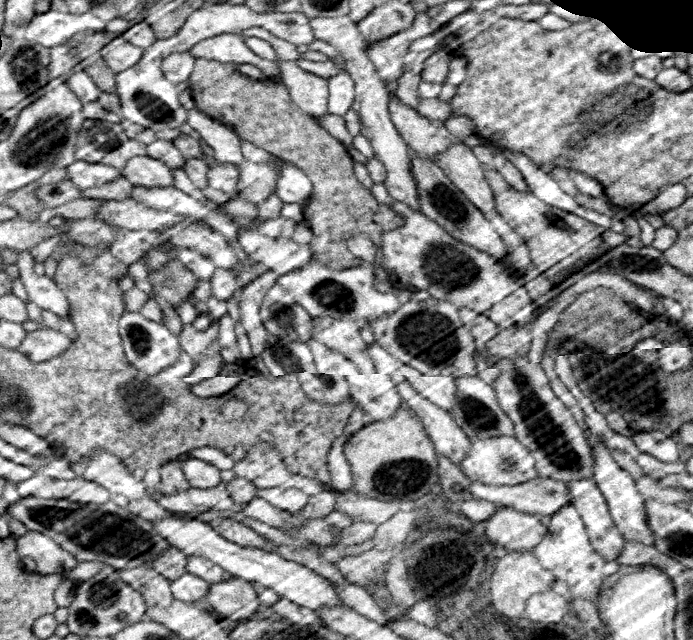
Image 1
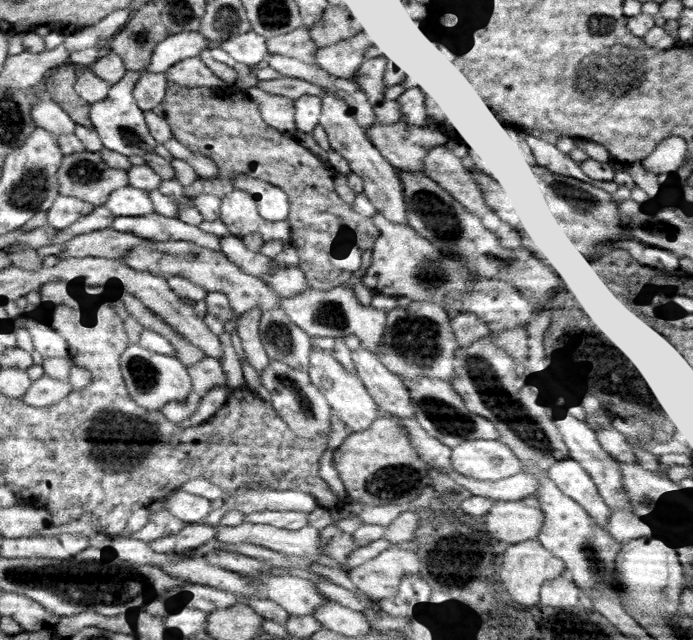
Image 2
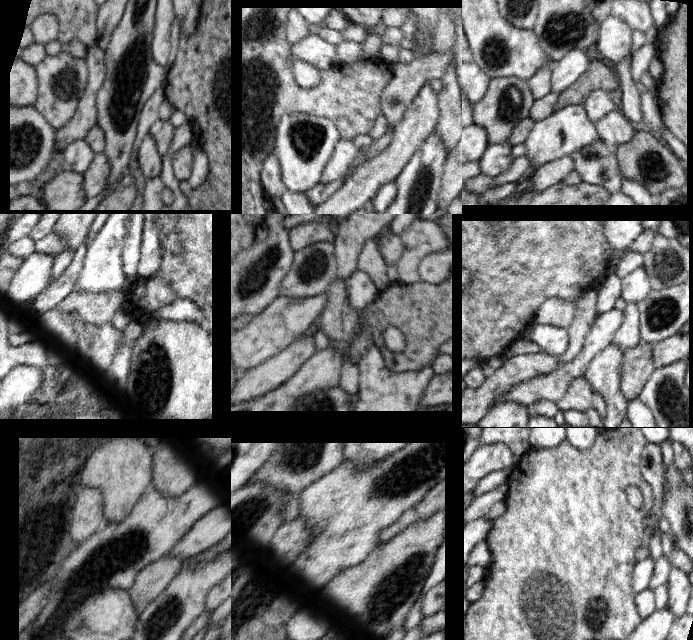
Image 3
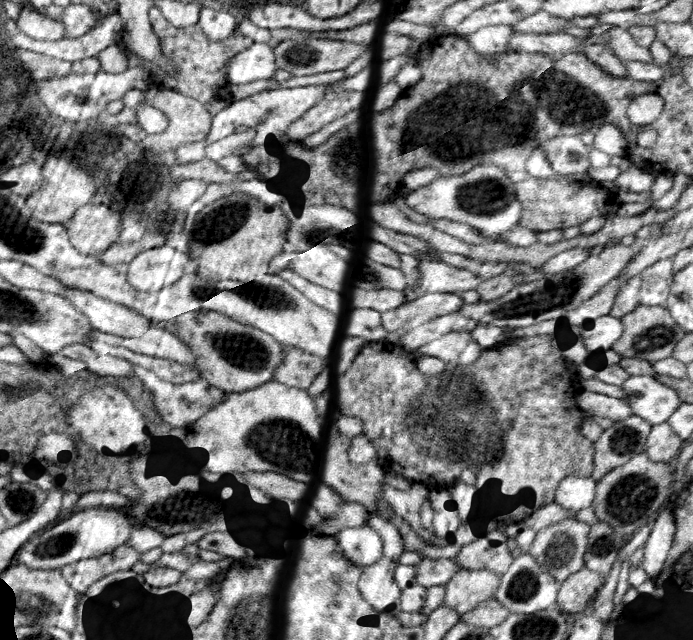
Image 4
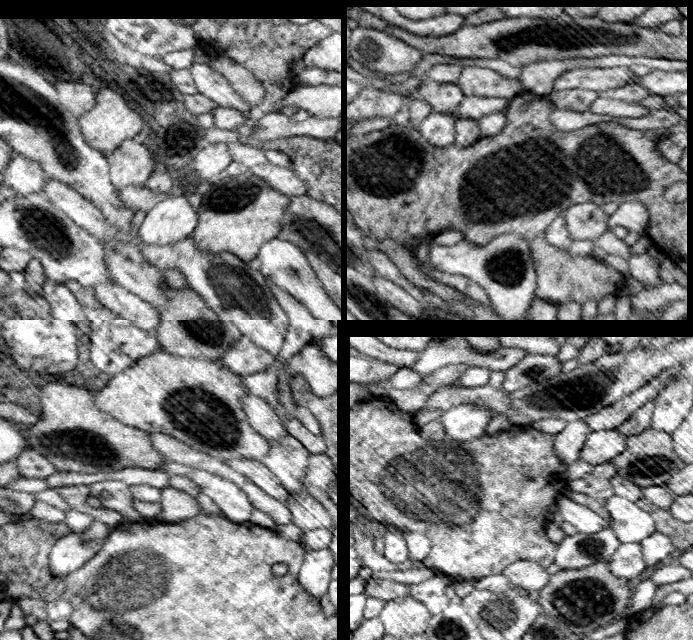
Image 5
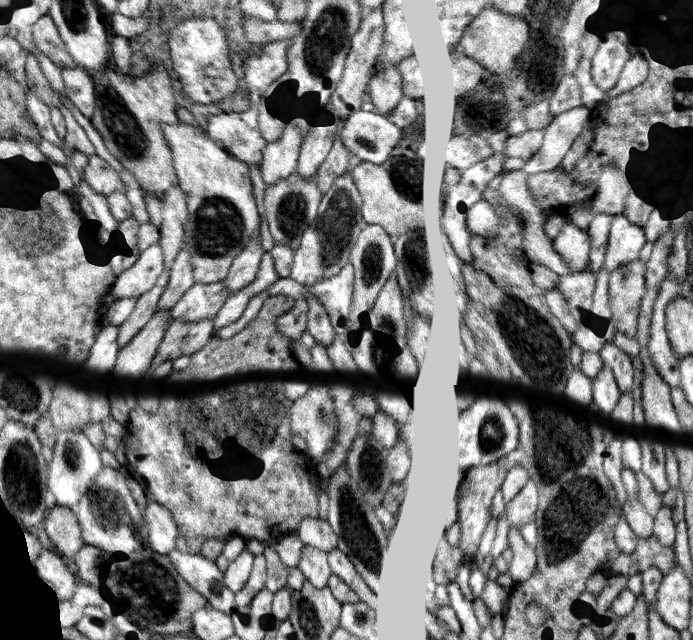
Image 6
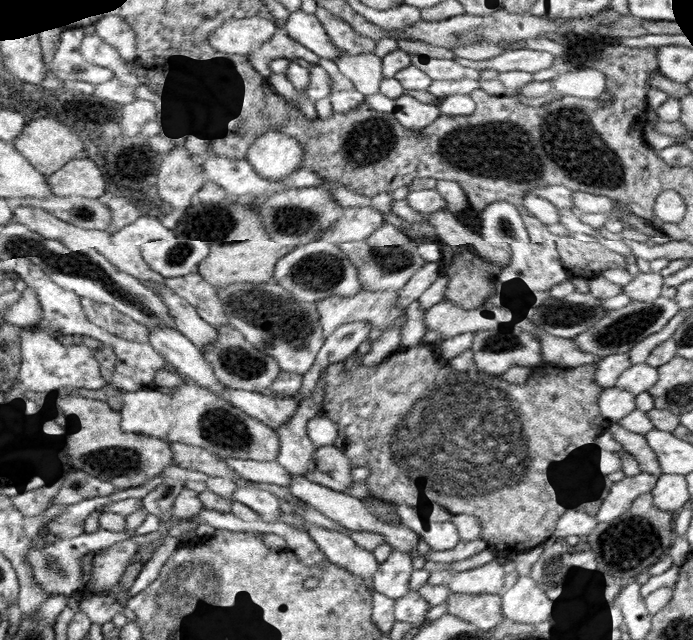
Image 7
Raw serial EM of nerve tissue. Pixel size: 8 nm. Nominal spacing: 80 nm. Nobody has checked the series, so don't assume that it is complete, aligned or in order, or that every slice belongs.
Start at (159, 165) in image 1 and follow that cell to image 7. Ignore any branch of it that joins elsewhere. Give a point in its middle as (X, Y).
(640, 378)

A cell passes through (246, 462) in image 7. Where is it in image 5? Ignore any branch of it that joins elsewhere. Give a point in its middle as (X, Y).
(264, 479)

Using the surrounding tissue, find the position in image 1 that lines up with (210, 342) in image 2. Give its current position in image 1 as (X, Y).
(211, 319)

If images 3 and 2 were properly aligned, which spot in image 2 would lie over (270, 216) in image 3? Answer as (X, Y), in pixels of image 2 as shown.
(244, 391)

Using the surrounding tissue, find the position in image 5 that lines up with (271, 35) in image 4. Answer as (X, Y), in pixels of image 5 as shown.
(351, 20)

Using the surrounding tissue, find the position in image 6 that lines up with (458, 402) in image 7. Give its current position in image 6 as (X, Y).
(263, 396)

